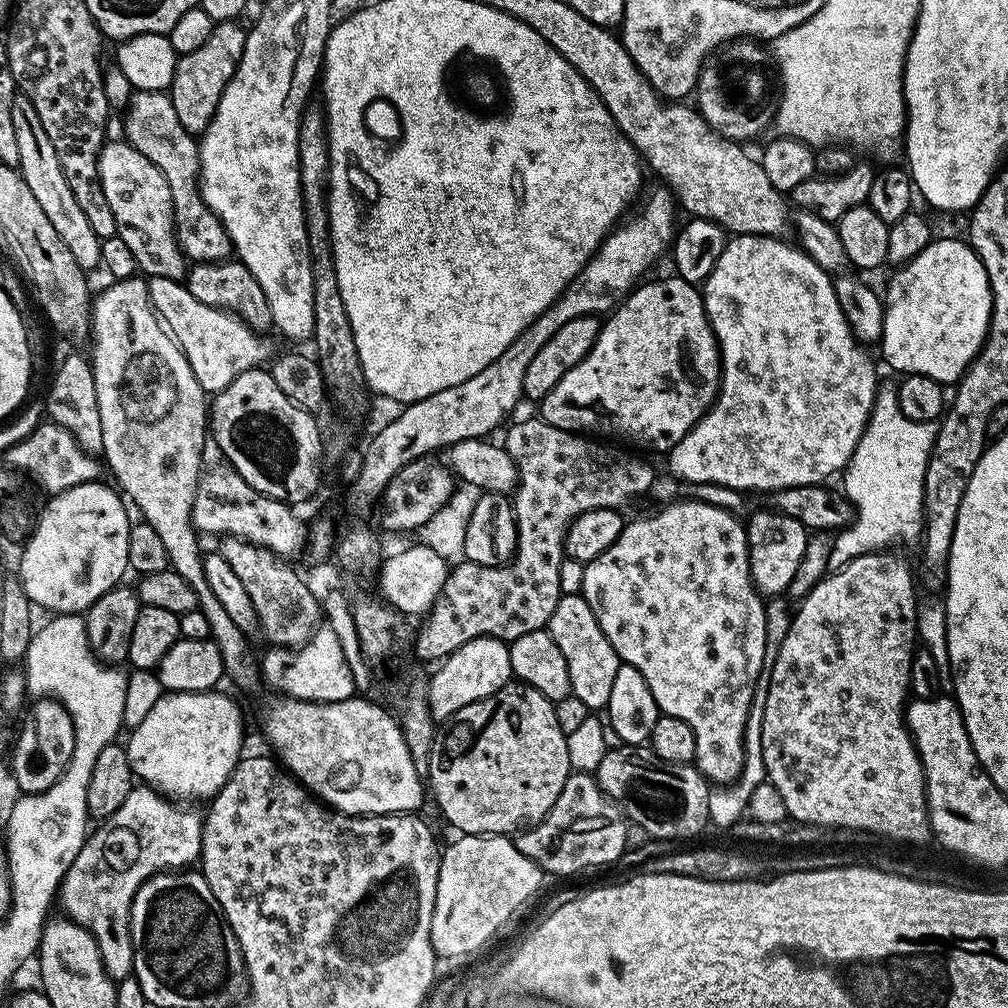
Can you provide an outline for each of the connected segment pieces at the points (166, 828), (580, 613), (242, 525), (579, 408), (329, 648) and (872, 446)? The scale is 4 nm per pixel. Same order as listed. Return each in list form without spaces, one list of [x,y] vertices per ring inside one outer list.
[[[133,786],[126,802],[122,802],[122,806],[118,806],[118,810],[114,810],[114,814],[103,821],[104,828],[98,829],[96,833],[93,831],[87,837],[73,864],[65,872],[60,883],[58,904],[64,907],[61,908],[63,915],[91,932],[98,942],[104,968],[113,981],[127,980],[133,975],[130,914],[136,891],[158,872],[184,870],[199,861],[204,826],[201,813],[196,813],[192,808],[195,807],[181,806],[165,798],[153,787]]]
[[[561,595],[558,606],[554,606],[554,614],[550,614],[546,630],[554,638],[554,642],[558,642],[562,658],[566,658],[572,695],[582,698],[589,710],[607,709],[610,690],[613,689],[615,674],[618,673],[622,661],[614,646],[610,646],[606,634],[602,634],[602,626],[598,626],[598,618],[584,601],[583,595]]]
[[[212,472],[201,475],[192,507],[192,525],[197,533],[209,532],[217,538],[236,536],[281,558],[293,558],[306,548],[306,524],[295,516],[283,500],[275,500],[254,490],[236,472]]]
[[[676,274],[670,276],[669,280],[656,280],[653,284],[641,283],[639,287],[628,293],[623,303],[601,323],[598,338],[592,349],[586,354],[586,358],[582,358],[582,362],[578,362],[578,366],[568,370],[558,382],[558,386],[554,386],[554,390],[550,390],[550,394],[546,394],[546,398],[539,401],[539,419],[545,420],[550,426],[558,426],[567,432],[599,434],[601,437],[615,438],[617,441],[627,442],[629,445],[637,444],[637,446],[632,445],[637,449],[653,448],[654,451],[661,452],[661,454],[667,453],[678,442],[682,442],[682,438],[686,438],[690,429],[707,414],[713,402],[716,401],[720,390],[722,365],[717,338],[708,324],[708,315],[704,313],[704,297],[701,289],[695,284],[688,284]]]
[[[329,626],[317,628],[316,633],[300,648],[272,646],[269,649],[268,660],[272,663],[272,673],[269,676],[267,673],[266,680],[277,688],[277,693],[292,696],[296,700],[313,700],[319,704],[350,700],[357,695],[342,642]]]
[[[881,387],[877,391],[868,425],[842,472],[842,492],[852,503],[854,519],[833,539],[829,569],[844,568],[855,556],[887,549],[895,540],[921,539],[926,466],[936,430],[933,422],[914,422],[902,414],[895,387]]]

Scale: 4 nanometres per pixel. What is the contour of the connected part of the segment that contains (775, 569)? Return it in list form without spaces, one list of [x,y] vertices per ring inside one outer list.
[[[775,510],[767,511],[756,512],[746,520],[750,572],[761,596],[780,598],[787,593],[790,580],[798,571],[798,562],[802,562],[806,554],[810,532],[798,518],[790,518]]]

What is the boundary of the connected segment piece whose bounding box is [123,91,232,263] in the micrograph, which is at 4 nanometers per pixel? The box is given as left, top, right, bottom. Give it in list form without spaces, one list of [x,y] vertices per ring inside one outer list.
[[[135,91],[129,100],[129,105],[124,112],[123,135],[127,143],[135,146],[140,154],[153,162],[154,166],[162,170],[167,185],[170,186],[172,205],[174,206],[176,237],[180,248],[187,259],[195,263],[215,263],[217,260],[227,259],[232,252],[231,240],[221,226],[217,216],[206,206],[199,193],[200,154],[197,139],[182,126],[182,122],[175,113],[171,97],[163,92]]]

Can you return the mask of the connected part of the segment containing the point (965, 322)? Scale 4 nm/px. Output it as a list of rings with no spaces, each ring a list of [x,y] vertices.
[[[933,239],[914,259],[895,269],[888,293],[883,293],[884,334],[878,349],[884,360],[899,374],[922,374],[940,384],[952,386],[967,372],[984,347],[988,325],[992,323],[992,291],[986,270],[971,243],[960,240]]]

